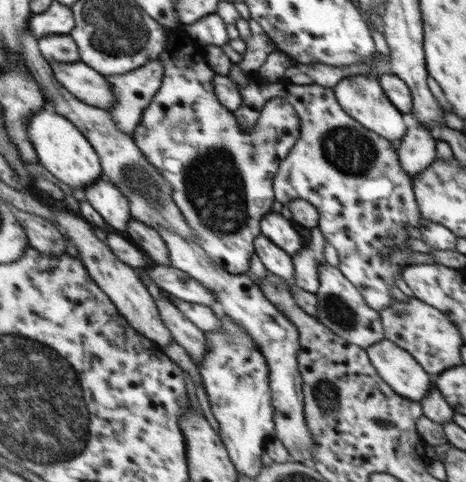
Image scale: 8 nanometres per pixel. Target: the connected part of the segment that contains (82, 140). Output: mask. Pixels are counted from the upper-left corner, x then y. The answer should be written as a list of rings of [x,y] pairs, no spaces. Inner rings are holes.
[[[46,107],[29,121],[29,136],[36,146],[40,164],[52,176],[68,184],[73,190],[84,189],[85,186],[90,186],[102,178],[104,169],[101,167],[100,156],[90,145],[84,133],[69,118],[61,116],[60,113],[54,113]]]

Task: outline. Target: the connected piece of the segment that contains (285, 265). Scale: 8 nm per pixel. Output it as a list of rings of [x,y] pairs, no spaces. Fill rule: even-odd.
[[[262,234],[256,238],[256,253],[268,272],[283,279],[293,278],[295,273],[293,257]]]

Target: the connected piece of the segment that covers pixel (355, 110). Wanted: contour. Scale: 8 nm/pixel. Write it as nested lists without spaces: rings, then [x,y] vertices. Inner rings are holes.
[[[378,74],[350,76],[340,80],[332,90],[338,104],[348,116],[354,118],[364,128],[378,133],[378,136],[386,138],[392,145],[398,147],[402,136],[407,131],[403,114],[390,103],[378,78],[380,78]]]

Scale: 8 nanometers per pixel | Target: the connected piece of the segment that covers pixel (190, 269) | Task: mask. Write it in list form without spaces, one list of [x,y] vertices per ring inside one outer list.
[[[160,227],[158,232],[169,247],[170,266],[182,269],[188,276],[203,284],[217,300],[218,311],[241,324],[264,355],[268,363],[271,403],[274,407],[274,438],[284,444],[291,460],[297,463],[313,460],[313,438],[306,424],[303,380],[298,370],[297,357],[301,346],[296,326],[264,296],[249,274],[232,274],[224,270],[200,244],[189,242],[183,236],[166,230],[166,227]]]

